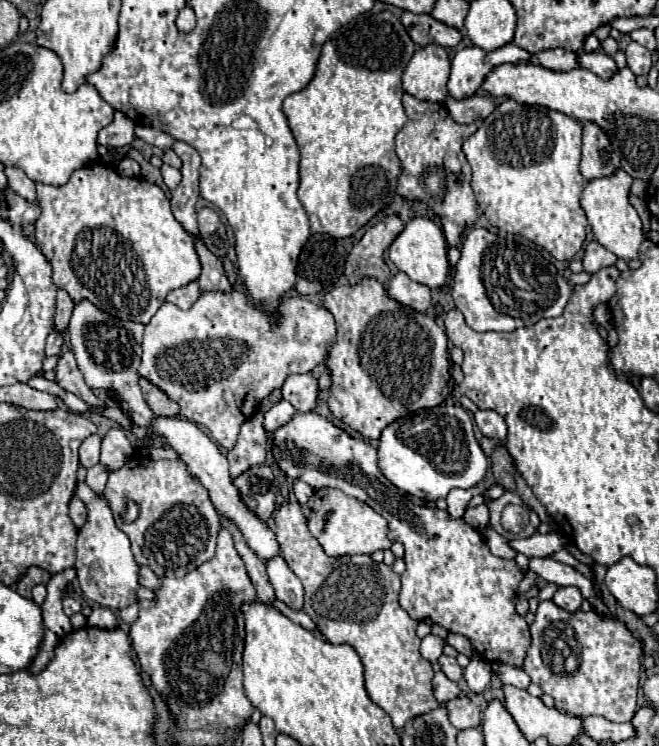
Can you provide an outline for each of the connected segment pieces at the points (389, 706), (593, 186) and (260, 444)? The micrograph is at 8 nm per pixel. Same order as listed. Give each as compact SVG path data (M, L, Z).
M297 501L279 507L275 533L283 559L305 587L303 611L317 623L327 641L353 645L365 667L367 693L373 703L389 713L395 729L401 729L407 719L439 707L429 687L433 679L431 663L419 655L421 639L415 633L419 621L411 619L397 601L399 575L385 563L375 563L369 555L329 557L309 533L307 517Z
M617 169L615 175L603 177L603 179L593 179L587 183L581 199L581 207L585 209L585 215L589 217L591 229L595 239L611 253L615 253L623 261L633 261L639 259L639 247L643 243L643 229L641 229L641 219L635 211L635 207L629 203L629 187L633 179Z
M255 411L239 431L239 439L235 447L227 453L231 465L231 477L235 479L243 471L253 465L261 465L265 461L267 451L267 433L263 429L263 413Z

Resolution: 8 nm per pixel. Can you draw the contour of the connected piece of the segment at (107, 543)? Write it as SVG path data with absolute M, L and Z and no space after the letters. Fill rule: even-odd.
M77 485L75 495L85 503L87 509L87 521L79 529L79 539L77 539L77 579L79 585L91 601L99 603L101 607L109 609L123 609L135 601L135 589L139 587L137 575L139 567L131 555L129 547L129 537L117 529L109 501L95 493L89 485Z

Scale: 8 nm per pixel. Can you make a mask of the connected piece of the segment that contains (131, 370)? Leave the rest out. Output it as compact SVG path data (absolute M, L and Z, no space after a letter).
M87 299L75 303L71 321L69 321L69 337L75 359L79 359L79 369L85 377L85 383L91 389L105 389L114 392L121 403L121 409L127 409L131 421L137 425L149 425L155 417L139 387L137 367L141 363L141 339L143 325L133 321L121 321L117 317L107 315L105 311L93 307Z

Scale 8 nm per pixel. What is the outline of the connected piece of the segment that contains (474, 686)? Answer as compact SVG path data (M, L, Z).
M473 655L471 663L465 667L463 673L465 673L465 681L469 689L475 693L481 693L491 679L491 663L483 659L481 655Z

